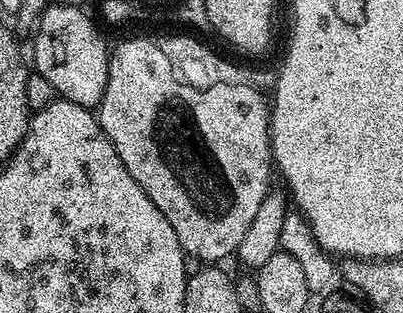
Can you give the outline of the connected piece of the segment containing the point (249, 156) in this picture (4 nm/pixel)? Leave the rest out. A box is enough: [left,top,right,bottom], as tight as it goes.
[95,37,274,265]

